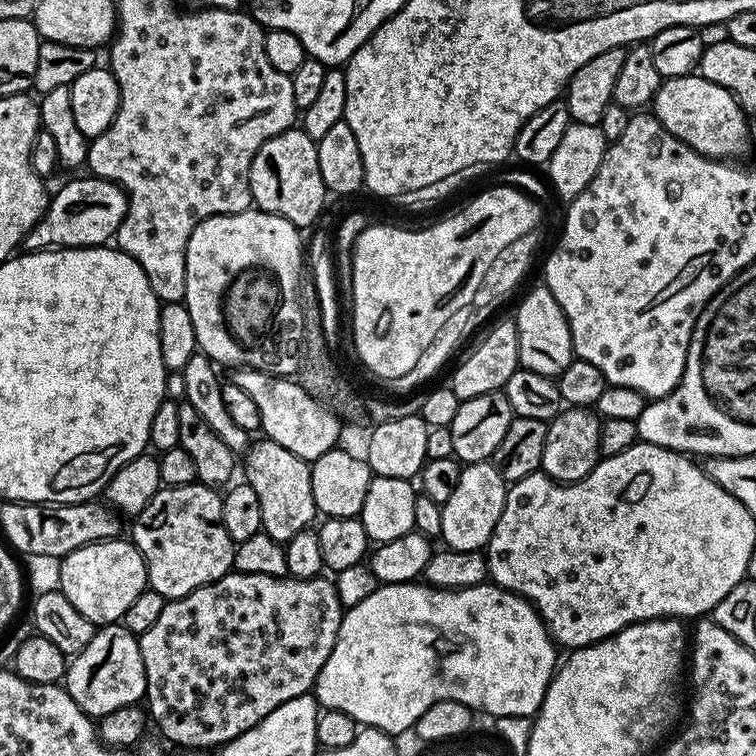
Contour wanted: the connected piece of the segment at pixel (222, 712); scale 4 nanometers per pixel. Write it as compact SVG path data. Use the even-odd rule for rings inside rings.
M233 570L220 580L210 582L182 598L167 601L154 626L150 626L150 630L146 630L138 638L142 650L142 666L146 666L146 711L155 731L169 745L181 744L184 748L215 749L238 738L238 734L246 734L250 726L258 726L258 722L262 722L262 718L266 718L270 710L282 706L282 702L290 702L290 698L309 695L316 687L316 679L322 666L326 666L326 658L330 658L330 650L334 650L334 642L338 638L340 623L346 611L338 598L335 583L331 579L324 579L294 580L277 578L270 574L242 574Z

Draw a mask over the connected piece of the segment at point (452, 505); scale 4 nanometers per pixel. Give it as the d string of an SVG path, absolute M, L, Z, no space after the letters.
M491 462L463 465L458 487L450 497L450 502L442 506L442 530L439 539L454 550L478 552L487 549L494 534L494 526L498 526L508 490L509 485Z

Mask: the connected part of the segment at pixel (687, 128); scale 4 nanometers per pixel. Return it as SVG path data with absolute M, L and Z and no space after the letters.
M699 74L667 77L652 99L650 108L658 118L658 122L662 122L662 126L670 130L670 134L674 134L674 138L686 142L686 146L690 146L698 154L709 156L711 160L735 161L740 158L736 156L746 155L748 147L752 144L751 138L748 137L750 120L744 109L740 107L740 103L726 90L722 90L722 86L714 86L714 82Z

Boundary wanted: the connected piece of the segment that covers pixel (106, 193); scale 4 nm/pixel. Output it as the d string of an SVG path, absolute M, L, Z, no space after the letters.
M84 174L81 180L72 180L61 186L49 199L48 210L43 218L24 237L23 247L30 252L42 252L53 248L99 248L107 245L120 229L128 209L128 196L111 180L103 180L91 174Z

